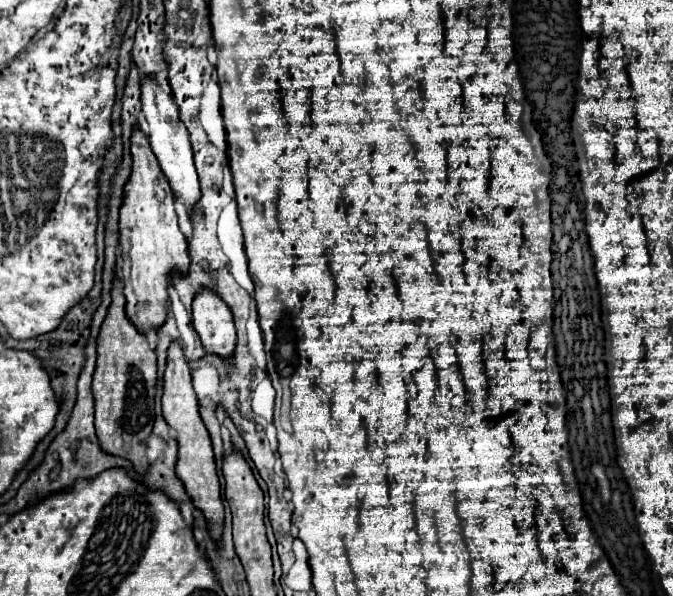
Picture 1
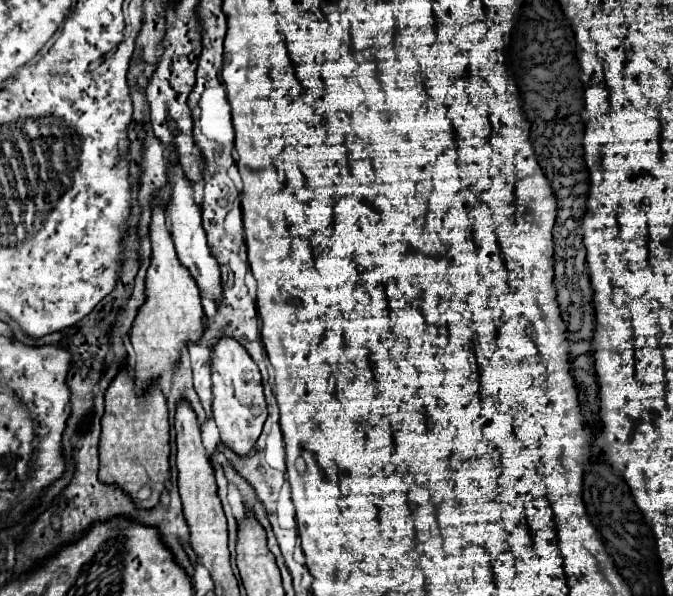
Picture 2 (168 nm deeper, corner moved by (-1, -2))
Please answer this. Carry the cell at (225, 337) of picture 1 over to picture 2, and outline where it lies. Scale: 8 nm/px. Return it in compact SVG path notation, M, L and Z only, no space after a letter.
M222 338L216 340L214 352L212 352L212 392L214 392L214 402L212 402L212 418L220 430L222 442L238 456L248 456L256 440L262 432L262 426L268 416L266 400L264 400L264 390L260 382L260 370L256 362L250 358L250 354L234 342L234 338Z

